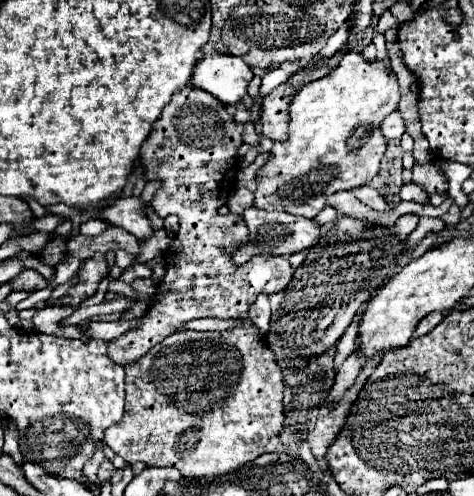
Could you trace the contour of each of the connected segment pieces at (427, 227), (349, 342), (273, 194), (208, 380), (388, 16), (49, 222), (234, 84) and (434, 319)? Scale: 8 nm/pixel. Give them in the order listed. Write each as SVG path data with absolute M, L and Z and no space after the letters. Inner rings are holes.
M422 217L419 220L417 228L408 235L402 242L402 249L413 249L428 232L439 232L446 227L445 222L441 218Z
M358 312L358 316L354 316L354 324L350 324L350 328L346 328L342 340L338 340L338 346L336 346L336 370L340 368L340 364L346 360L346 356L356 348L356 338L358 338L358 326L360 326L360 320L362 320L362 312Z
M346 52L338 68L328 76L302 86L290 102L288 140L274 142L266 164L258 170L258 188L254 192L254 206L264 210L280 210L286 194L300 194L300 216L314 218L326 200L344 190L354 190L368 184L380 170L380 160L386 152L386 140L380 134L380 122L386 114L398 110L398 82L396 76L388 74L384 66L370 64L358 52Z
M240 326L234 330L226 332L194 332L194 330L182 330L174 332L166 340L162 340L158 346L154 346L142 360L136 360L132 366L124 366L126 370L126 412L124 418L110 426L104 432L104 444L108 444L118 456L122 456L128 464L144 462L146 466L174 466L180 474L182 480L202 480L202 478L214 478L214 476L224 476L230 472L236 472L242 468L242 464L248 464L250 460L258 458L260 454L266 452L282 452L282 444L278 440L278 434L282 432L284 416L282 416L282 370L278 368L274 360L274 352L270 352L268 344L260 336L258 328L254 326Z
M387 10L381 15L377 25L374 27L374 30L384 34L387 30L389 30L393 26L395 27L396 24L397 24L396 18L394 18L392 14L389 12L389 10Z
M48 214L44 218L38 218L32 222L32 230L40 230L40 232L54 232L54 228L58 226L60 222L60 216L54 216L54 214Z
M214 52L214 54L204 54L192 74L192 84L196 88L202 88L206 92L210 92L212 96L216 96L222 104L238 104L242 102L242 98L248 94L246 86L252 80L252 68L238 56L232 54L222 54L222 52Z
M432 312L430 316L424 316L420 322L418 322L418 328L416 328L416 332L414 332L414 336L424 336L426 332L430 332L440 320L442 320L444 316L442 316L442 312Z

